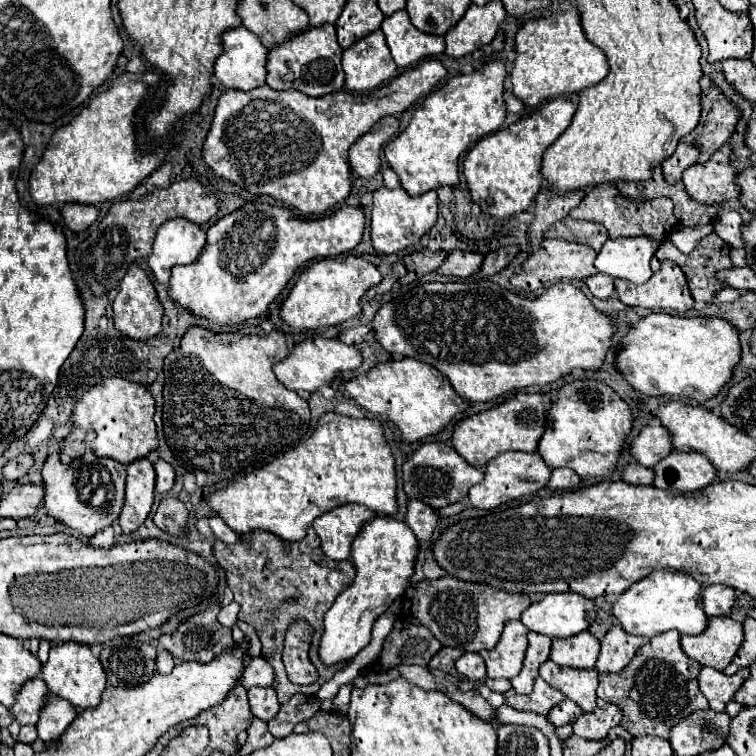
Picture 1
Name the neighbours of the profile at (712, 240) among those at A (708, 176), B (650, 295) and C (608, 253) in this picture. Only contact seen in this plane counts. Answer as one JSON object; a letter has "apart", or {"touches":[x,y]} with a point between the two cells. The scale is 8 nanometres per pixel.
{"A":"apart","B":{"touches":[682,271]},"C":{"touches":[652,258]}}

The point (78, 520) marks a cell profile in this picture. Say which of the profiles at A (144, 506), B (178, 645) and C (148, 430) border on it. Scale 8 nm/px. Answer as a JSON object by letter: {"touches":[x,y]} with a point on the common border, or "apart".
{"A":{"touches":[125,493]},"B":"apart","C":{"touches":[111,458]}}

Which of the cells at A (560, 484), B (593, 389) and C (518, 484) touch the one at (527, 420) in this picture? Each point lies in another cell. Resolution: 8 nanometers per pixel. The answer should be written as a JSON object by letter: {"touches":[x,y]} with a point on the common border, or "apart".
{"A":"apart","B":{"touches":[544,430]},"C":{"touches":[507,451]}}

